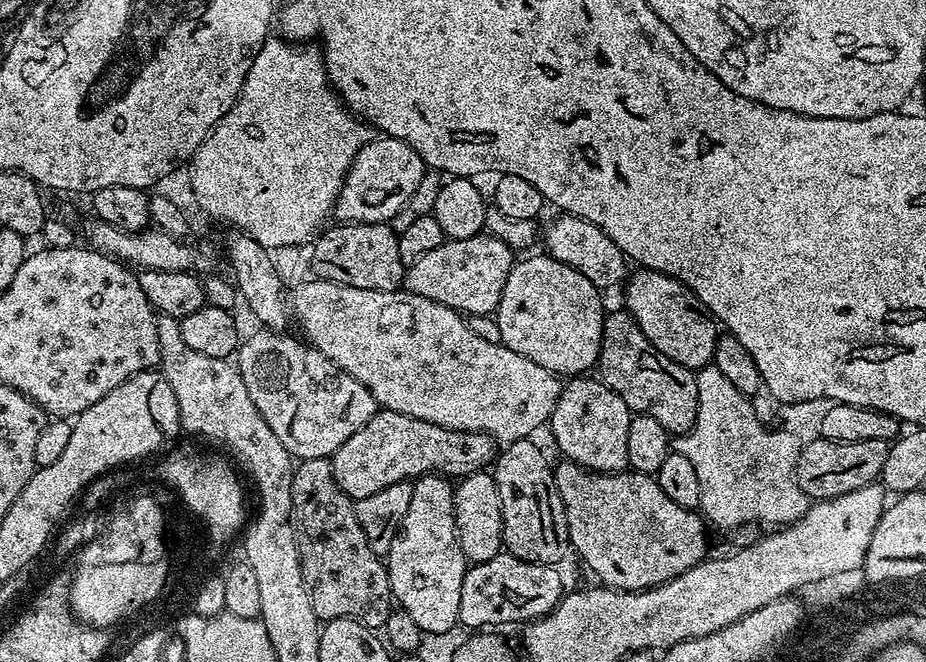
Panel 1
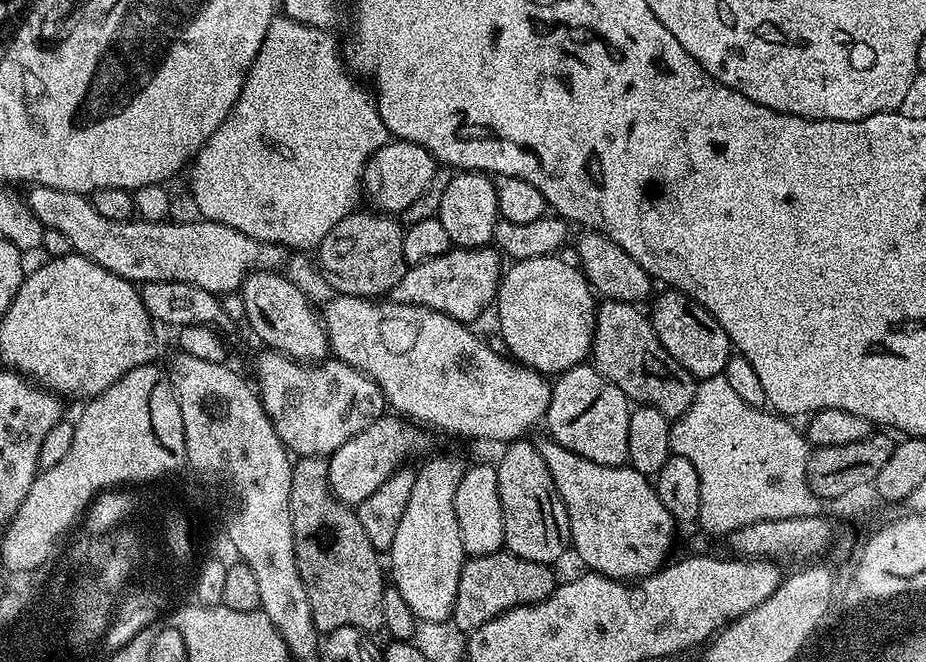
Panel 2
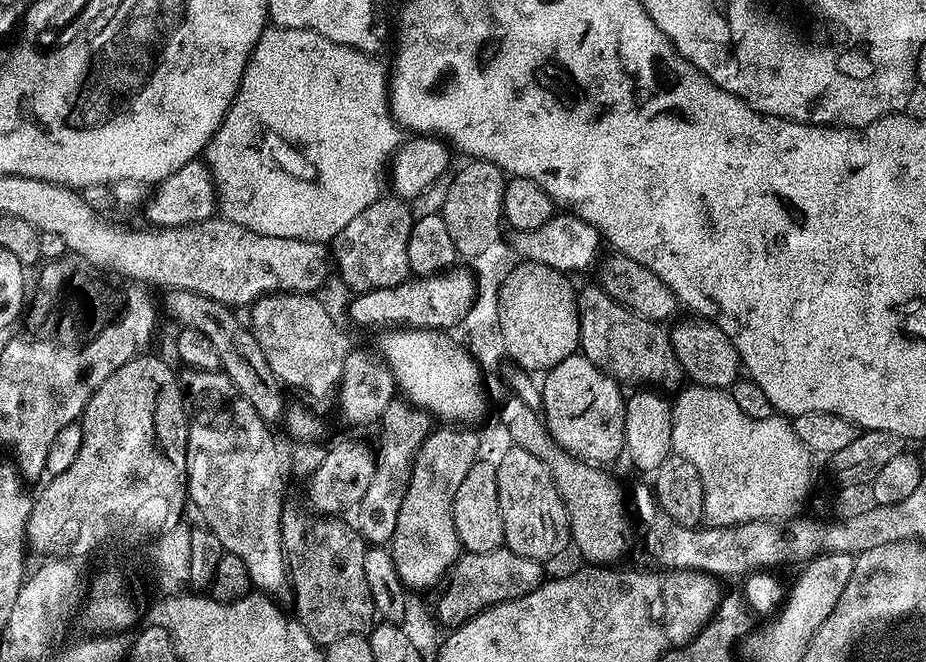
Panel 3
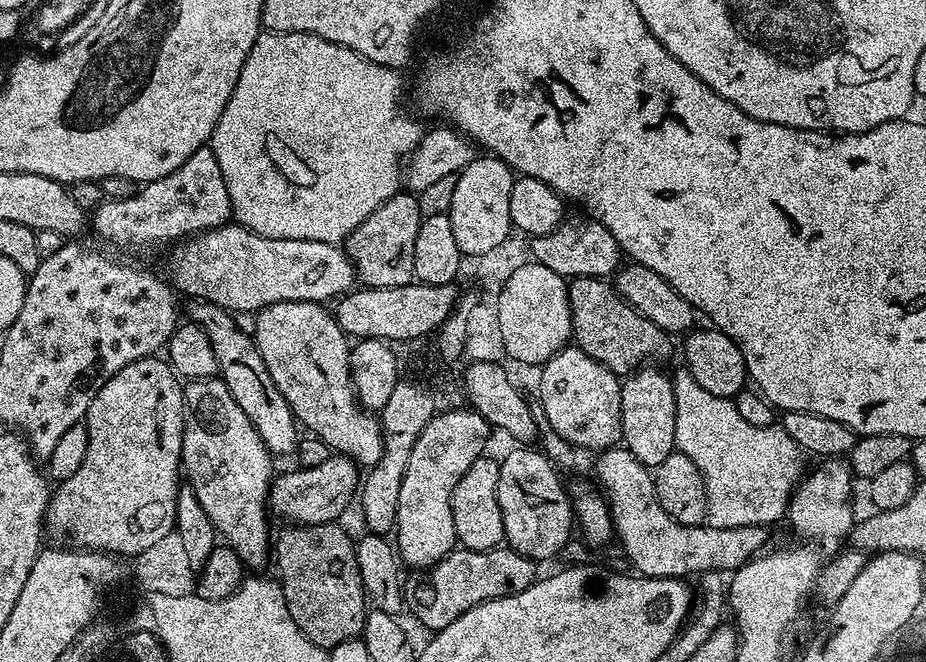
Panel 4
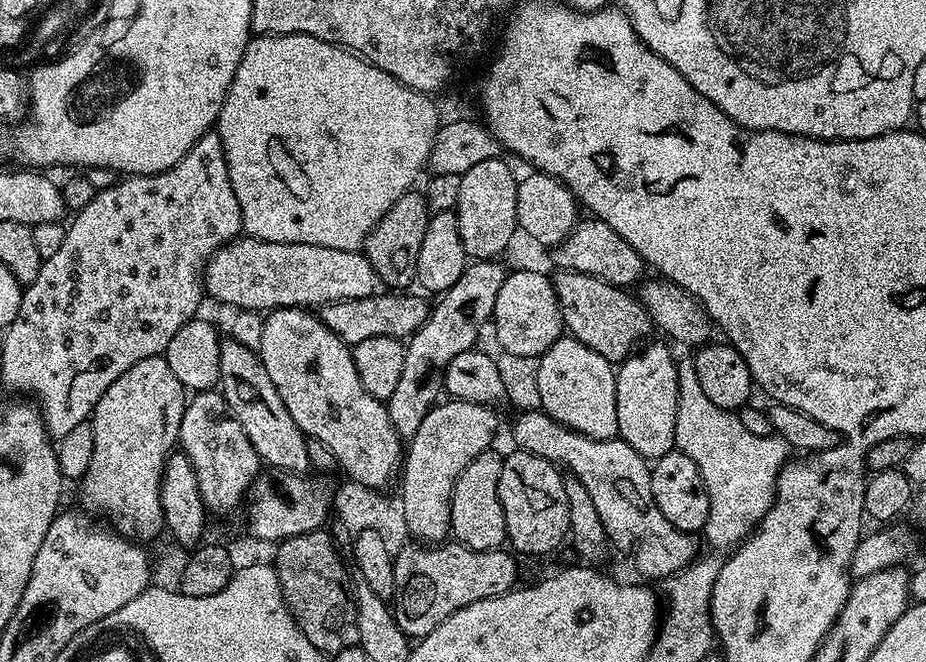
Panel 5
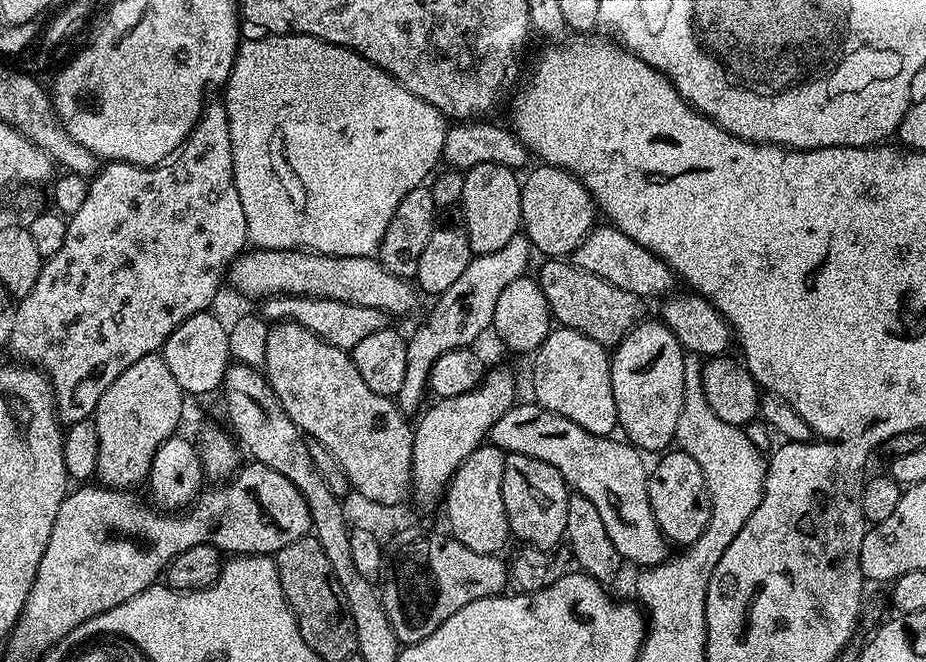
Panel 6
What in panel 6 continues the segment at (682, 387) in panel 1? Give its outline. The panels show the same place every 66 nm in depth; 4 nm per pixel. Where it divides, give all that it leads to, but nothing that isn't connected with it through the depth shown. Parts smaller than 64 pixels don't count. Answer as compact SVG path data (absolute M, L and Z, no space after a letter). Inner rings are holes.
M548 258L543 263L544 265L540 268L540 276L538 275L538 283L542 294L546 294L548 309L552 311L552 319L557 325L578 330L582 334L586 334L586 338L594 338L594 342L598 342L606 349L611 349L619 344L630 329L635 328L645 319L645 301L641 297L630 294L630 290L622 290L618 286L582 270L578 265L564 258Z

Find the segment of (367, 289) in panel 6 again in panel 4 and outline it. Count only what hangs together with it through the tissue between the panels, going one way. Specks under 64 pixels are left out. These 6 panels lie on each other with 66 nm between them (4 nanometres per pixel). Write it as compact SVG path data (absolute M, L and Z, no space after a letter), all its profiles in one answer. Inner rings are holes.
M229 222L217 228L208 228L195 236L179 241L176 261L172 264L170 283L177 293L192 296L197 301L208 301L228 313L240 311L258 313L261 308L278 302L335 301L345 295L356 282L355 272L347 253L330 242L296 240L291 234L265 234L252 232L241 224Z

